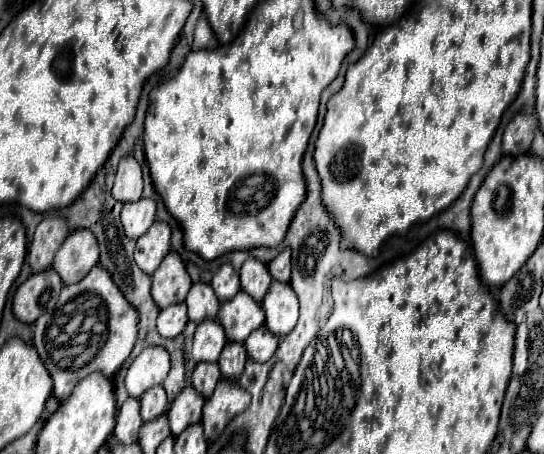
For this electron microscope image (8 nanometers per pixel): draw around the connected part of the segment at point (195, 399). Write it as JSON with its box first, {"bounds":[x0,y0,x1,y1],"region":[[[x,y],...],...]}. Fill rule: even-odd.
{"bounds":[167,386,205,436],"region":[[[185,386],[183,392],[179,392],[179,396],[175,396],[175,400],[171,402],[171,406],[167,410],[171,434],[179,436],[179,432],[183,432],[183,428],[187,428],[191,424],[199,424],[203,404],[205,404],[205,398],[199,396],[195,392],[195,388]]]}

